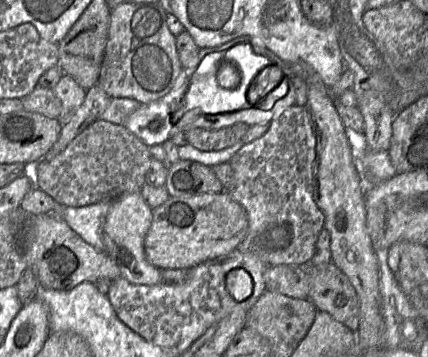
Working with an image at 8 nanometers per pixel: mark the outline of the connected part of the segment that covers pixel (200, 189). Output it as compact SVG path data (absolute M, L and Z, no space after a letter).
M180 160L172 164L164 186L171 197L191 197L225 190L213 167L193 160Z

